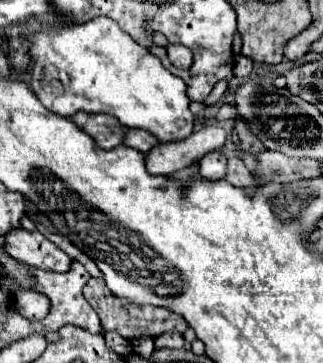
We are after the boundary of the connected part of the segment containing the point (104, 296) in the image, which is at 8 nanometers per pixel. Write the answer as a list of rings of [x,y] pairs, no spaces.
[[[90,278],[86,288],[84,288],[84,296],[90,302],[90,306],[96,310],[96,314],[102,320],[102,326],[106,332],[116,330],[120,336],[124,336],[126,340],[134,338],[134,336],[142,336],[142,334],[152,334],[152,336],[160,336],[164,332],[170,330],[178,330],[184,332],[188,328],[186,320],[166,308],[156,308],[156,306],[126,306],[126,302],[122,302],[122,298],[114,298],[114,294],[110,294],[110,288],[106,286],[106,282],[102,278]]]

